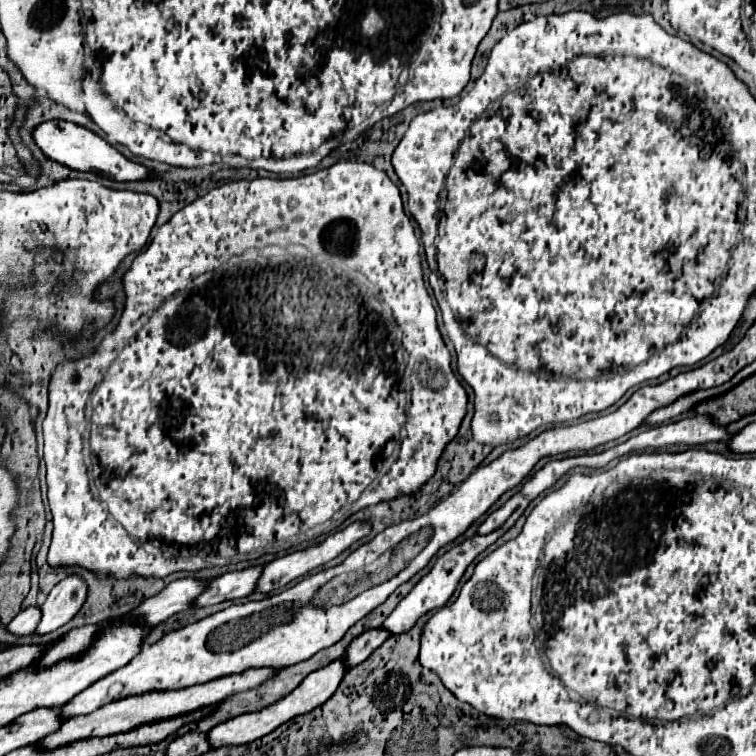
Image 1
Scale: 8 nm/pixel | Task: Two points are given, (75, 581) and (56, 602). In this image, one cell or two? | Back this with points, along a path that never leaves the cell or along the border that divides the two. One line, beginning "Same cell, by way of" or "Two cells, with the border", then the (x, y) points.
Same cell, by way of (65, 591)

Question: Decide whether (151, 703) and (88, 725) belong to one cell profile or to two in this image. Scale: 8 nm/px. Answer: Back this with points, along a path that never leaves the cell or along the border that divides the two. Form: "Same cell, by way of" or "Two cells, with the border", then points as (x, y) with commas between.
Same cell, by way of (119, 710)

